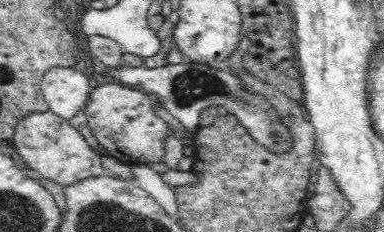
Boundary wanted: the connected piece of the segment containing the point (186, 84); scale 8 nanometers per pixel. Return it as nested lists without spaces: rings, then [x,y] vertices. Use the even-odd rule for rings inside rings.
[[[196,62],[171,64],[153,69],[147,66],[126,65],[118,69],[107,69],[104,76],[108,75],[118,80],[119,84],[138,88],[161,100],[165,108],[183,124],[187,136],[186,142],[191,142],[198,128],[199,114],[209,106],[219,106],[218,108],[223,108],[224,112],[235,116],[235,121],[239,120],[243,130],[249,133],[249,137],[271,153],[289,152],[294,147],[292,132],[275,107],[263,94],[247,89],[239,75],[229,70],[215,70],[205,63]]]

